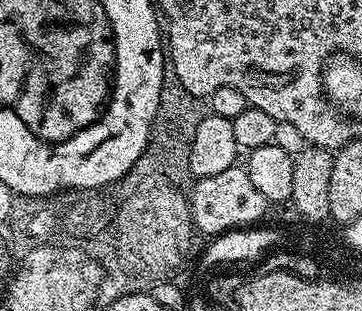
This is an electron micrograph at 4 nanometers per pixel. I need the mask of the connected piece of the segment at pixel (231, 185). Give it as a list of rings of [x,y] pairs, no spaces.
[[[233,166],[230,170],[222,170],[222,174],[201,176],[195,181],[192,192],[190,188],[190,203],[192,206],[192,220],[197,233],[205,234],[208,238],[222,235],[224,232],[237,228],[247,228],[261,223],[264,211],[270,208],[266,198],[250,182],[247,167]]]

